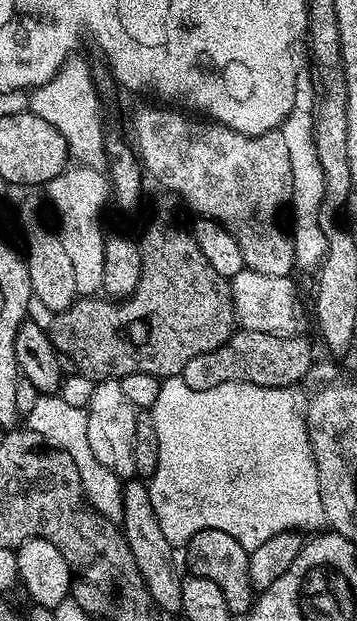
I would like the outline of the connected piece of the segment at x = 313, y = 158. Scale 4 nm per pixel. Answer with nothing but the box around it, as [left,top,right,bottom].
[279,91,326,271]

